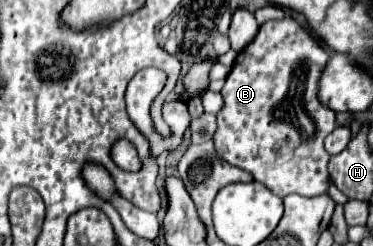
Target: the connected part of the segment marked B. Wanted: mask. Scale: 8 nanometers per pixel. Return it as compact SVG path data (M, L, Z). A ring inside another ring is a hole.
M293 18L269 20L265 22L253 42L239 52L235 58L233 70L227 76L225 88L221 90L225 98L225 106L217 114L217 130L213 136L217 154L229 162L231 166L239 166L253 174L253 178L265 184L273 194L301 194L301 196L319 196L327 192L329 172L327 162L329 154L323 148L325 136L335 128L335 112L321 106L317 98L319 78L323 68L327 66L327 50L321 42L311 36L301 24ZM291 74L293 74L293 122L291 122Z

